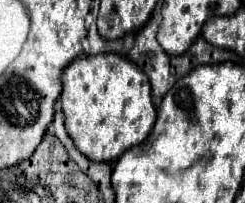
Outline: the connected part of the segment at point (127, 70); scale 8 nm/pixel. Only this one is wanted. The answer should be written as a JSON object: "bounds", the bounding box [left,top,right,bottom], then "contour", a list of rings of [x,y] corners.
{"bounds":[61,54,155,162],"contour":[[[119,54],[79,56],[75,62],[71,62],[63,72],[61,102],[69,138],[83,156],[95,162],[115,162],[125,150],[139,146],[149,136],[155,124],[155,106],[151,102],[151,86],[147,74]]]}

